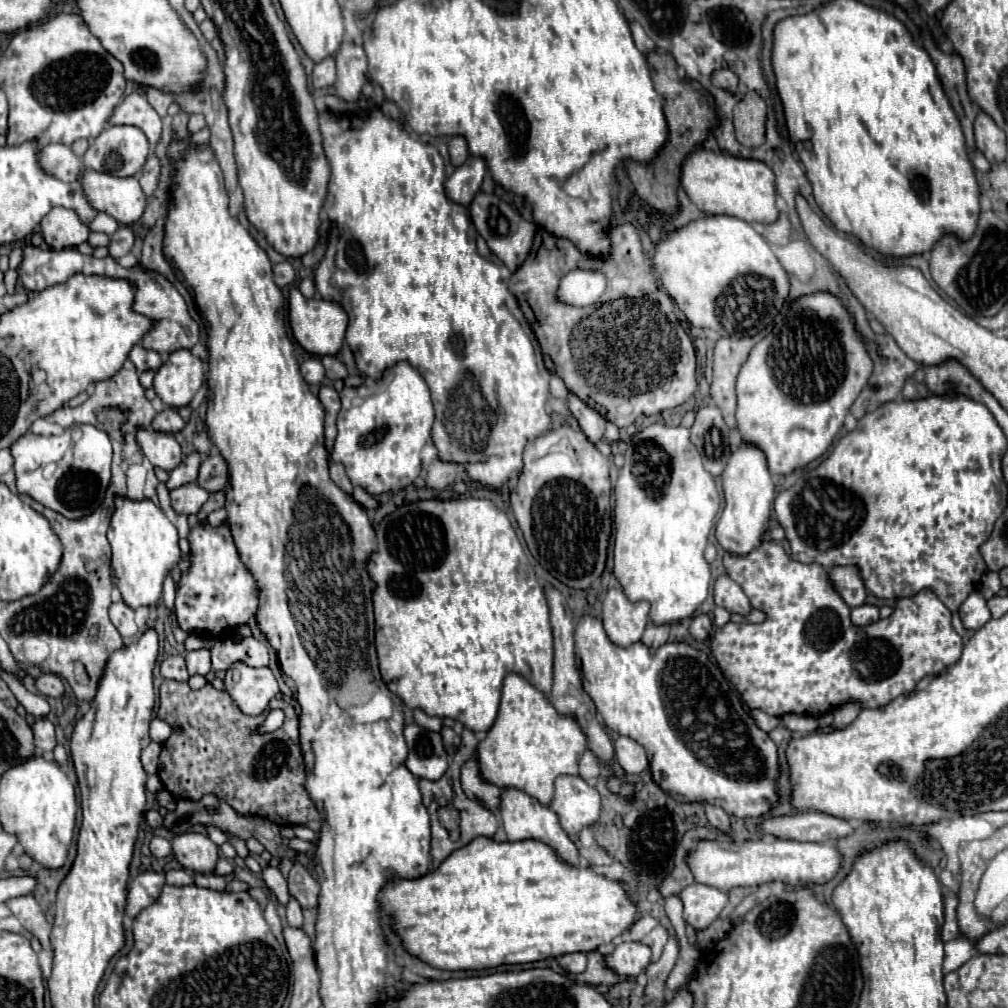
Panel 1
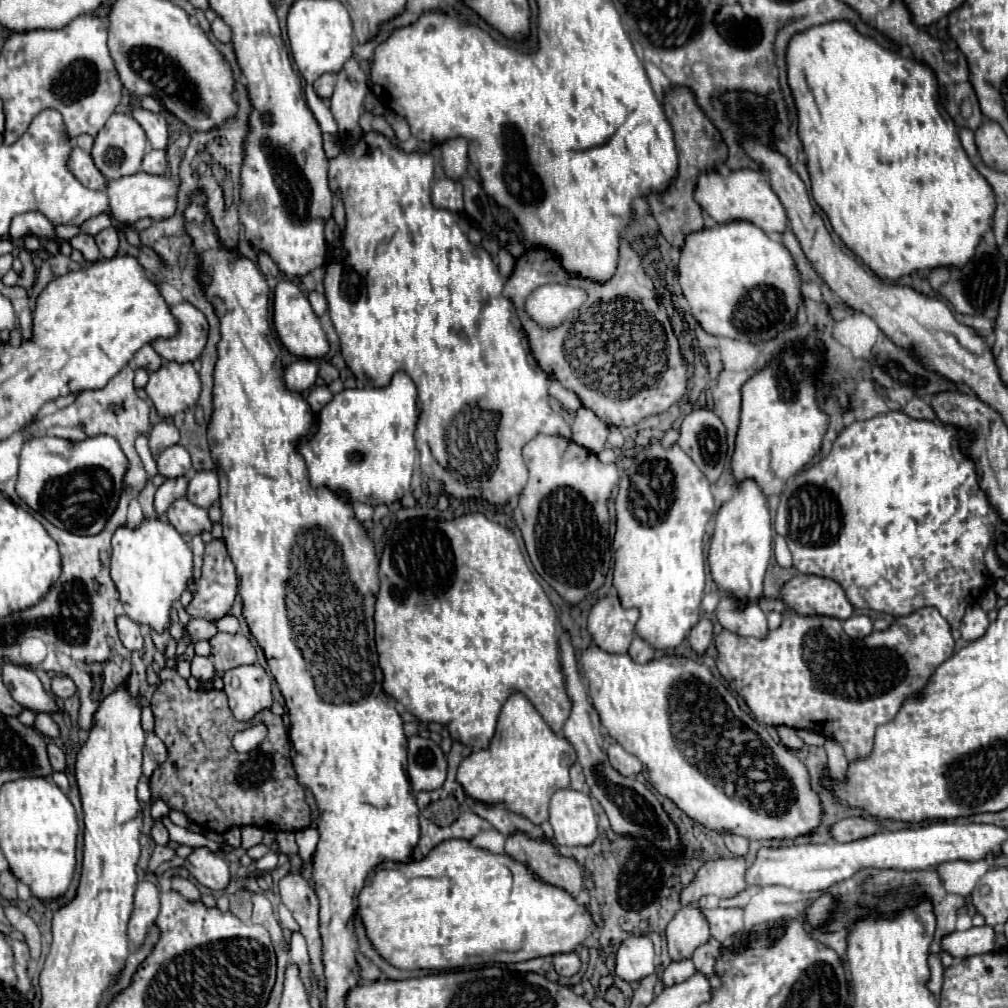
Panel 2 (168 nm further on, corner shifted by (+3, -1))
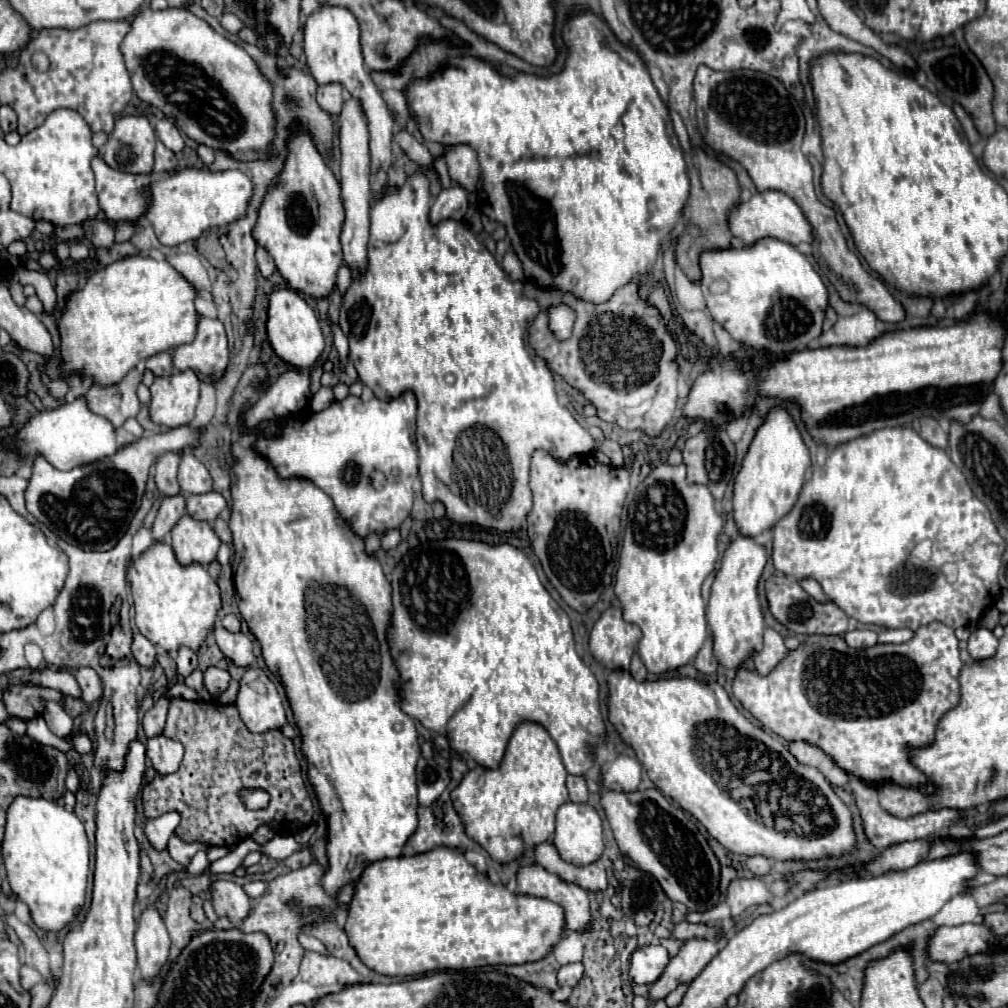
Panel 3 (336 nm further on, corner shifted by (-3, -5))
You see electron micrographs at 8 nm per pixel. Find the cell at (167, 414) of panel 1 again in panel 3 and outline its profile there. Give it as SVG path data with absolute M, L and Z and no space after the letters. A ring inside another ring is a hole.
M167 452L155 464L155 482L157 482L157 488L161 490L163 496L177 496L177 494L181 494L181 488L177 484L179 460L181 460L179 454Z

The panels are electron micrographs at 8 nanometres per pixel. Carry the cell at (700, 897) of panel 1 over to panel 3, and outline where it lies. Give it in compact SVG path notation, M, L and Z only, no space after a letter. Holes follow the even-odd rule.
M687 940L679 954L667 964L663 976L649 986L649 1000L655 1004L657 1000L663 1000L669 992L673 992L679 984L693 982L717 952L717 940Z

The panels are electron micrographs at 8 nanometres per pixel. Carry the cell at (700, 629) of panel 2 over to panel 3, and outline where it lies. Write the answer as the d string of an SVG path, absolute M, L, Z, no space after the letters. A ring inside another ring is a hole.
M711 636L707 638L707 642L703 644L703 648L699 650L697 658L695 658L695 668L701 672L701 674L715 674L719 664L713 656L713 644L711 644Z

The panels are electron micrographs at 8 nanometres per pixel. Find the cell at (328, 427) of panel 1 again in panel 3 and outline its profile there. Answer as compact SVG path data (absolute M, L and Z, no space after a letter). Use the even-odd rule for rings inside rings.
M319 388L319 392L315 392L315 394L311 396L311 410L313 410L313 412L325 410L333 400L335 400L335 398L333 398L331 388Z

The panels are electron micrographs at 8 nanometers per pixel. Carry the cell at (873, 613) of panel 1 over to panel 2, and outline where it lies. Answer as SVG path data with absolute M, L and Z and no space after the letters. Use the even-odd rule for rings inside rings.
M857 614L847 618L843 622L843 628L845 628L845 634L849 634L851 638L865 638L873 630L873 620L867 614Z

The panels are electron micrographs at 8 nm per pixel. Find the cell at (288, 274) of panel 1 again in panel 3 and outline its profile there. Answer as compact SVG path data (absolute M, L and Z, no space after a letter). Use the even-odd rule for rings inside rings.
M257 246L257 266L259 266L259 272L265 276L265 278L269 278L271 274L273 274L273 270L275 270L275 262L273 262L273 258L269 256L269 252L263 248L263 246Z

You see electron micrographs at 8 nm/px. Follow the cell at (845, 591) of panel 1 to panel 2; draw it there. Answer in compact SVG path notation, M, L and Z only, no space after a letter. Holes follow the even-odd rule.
M797 574L783 586L783 592L785 604L799 614L825 614L847 620L855 612L843 588L831 578Z

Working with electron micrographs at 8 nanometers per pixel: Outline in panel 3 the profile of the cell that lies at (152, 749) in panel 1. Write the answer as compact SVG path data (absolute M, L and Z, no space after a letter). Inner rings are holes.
M161 734L147 740L147 758L159 774L173 774L183 760L183 746Z

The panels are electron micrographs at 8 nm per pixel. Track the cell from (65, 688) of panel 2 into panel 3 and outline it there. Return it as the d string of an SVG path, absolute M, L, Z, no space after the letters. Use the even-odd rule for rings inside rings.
M79 668L75 676L83 690L83 696L81 696L83 702L97 702L103 696L101 678L97 676L97 672L93 672L93 668Z

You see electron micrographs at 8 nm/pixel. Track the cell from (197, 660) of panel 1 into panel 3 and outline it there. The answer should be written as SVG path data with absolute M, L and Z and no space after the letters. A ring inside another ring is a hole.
M215 666L205 670L205 688L209 690L209 694L219 696L221 692L227 690L229 682L231 682L231 676L229 676L227 670L221 670L221 668L215 668Z

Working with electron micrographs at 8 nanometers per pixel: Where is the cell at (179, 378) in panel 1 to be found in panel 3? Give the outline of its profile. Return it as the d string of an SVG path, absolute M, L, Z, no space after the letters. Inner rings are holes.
M193 370L155 378L151 386L149 418L167 428L179 428L195 418L199 402L199 378Z

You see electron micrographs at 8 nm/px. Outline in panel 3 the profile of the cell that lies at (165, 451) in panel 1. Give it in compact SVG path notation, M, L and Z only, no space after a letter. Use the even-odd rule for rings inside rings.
M191 452L181 454L179 486L183 494L205 494L213 490L213 480L209 476L209 470Z

